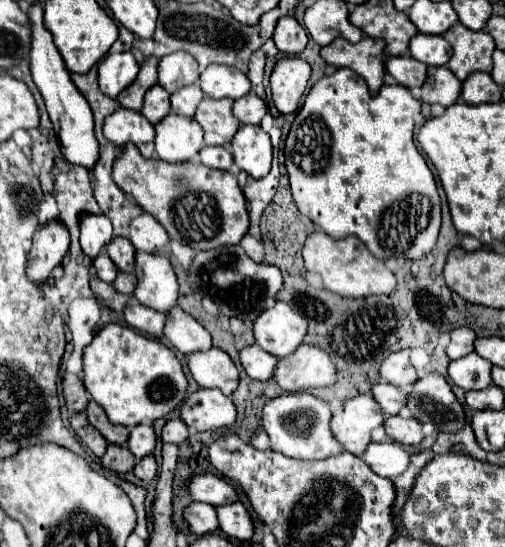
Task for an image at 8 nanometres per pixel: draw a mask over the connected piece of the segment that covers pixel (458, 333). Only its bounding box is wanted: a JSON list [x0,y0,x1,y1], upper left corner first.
[446,327,476,359]

